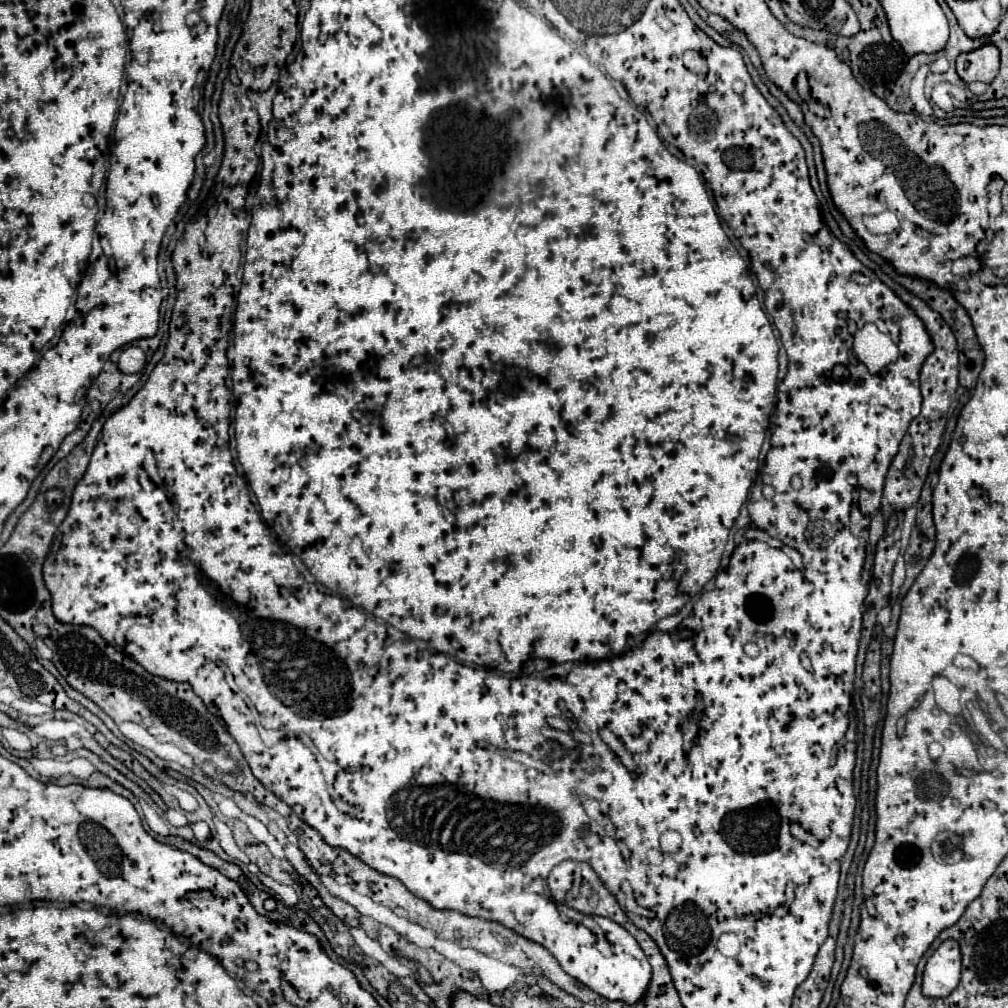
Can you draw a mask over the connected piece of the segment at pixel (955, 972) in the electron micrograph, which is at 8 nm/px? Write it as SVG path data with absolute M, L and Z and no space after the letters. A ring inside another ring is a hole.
M945 940L927 960L923 972L923 994L931 998L949 996L961 980L961 950L957 940Z

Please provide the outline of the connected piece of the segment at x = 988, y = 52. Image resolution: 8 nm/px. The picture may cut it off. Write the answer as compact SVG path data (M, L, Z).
M983 44L973 52L957 56L957 74L967 84L973 80L991 82L999 72L999 50L993 44Z

